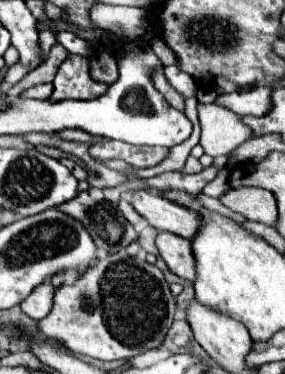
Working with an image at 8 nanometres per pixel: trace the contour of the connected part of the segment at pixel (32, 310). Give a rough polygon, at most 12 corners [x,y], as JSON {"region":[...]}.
{"region":[[39,285],[21,303],[21,311],[35,321],[53,307],[53,287]]}

